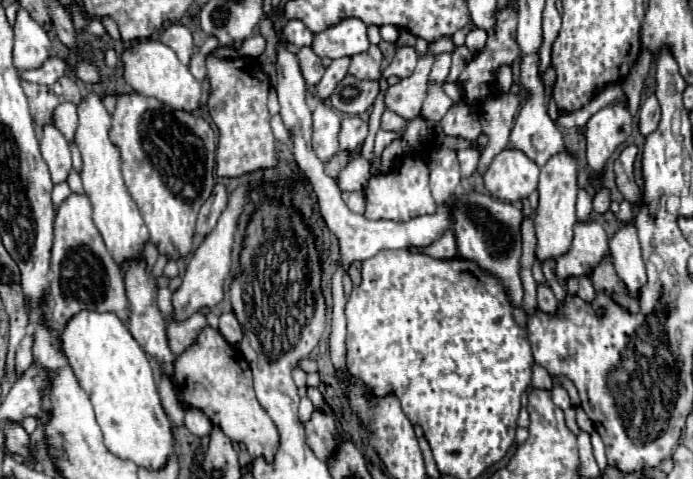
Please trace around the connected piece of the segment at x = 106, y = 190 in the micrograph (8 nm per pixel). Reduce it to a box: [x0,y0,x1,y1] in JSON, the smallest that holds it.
[74,92,150,264]

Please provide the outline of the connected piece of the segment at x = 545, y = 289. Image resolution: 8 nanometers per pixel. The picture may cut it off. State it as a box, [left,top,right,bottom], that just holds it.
[538,284,558,312]

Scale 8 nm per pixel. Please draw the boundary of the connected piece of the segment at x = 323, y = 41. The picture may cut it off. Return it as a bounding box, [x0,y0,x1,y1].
[312,18,370,58]

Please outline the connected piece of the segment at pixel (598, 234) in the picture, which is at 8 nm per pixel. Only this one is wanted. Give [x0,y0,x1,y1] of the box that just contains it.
[556,220,608,280]

